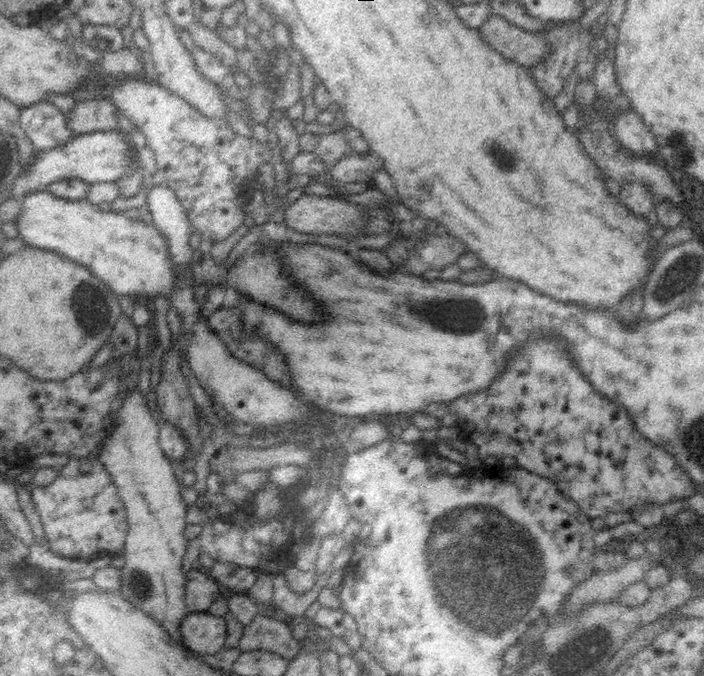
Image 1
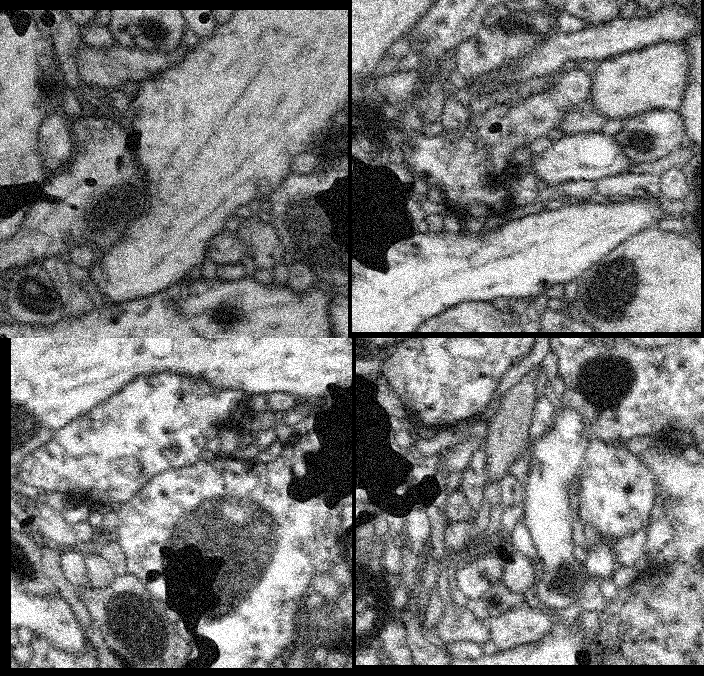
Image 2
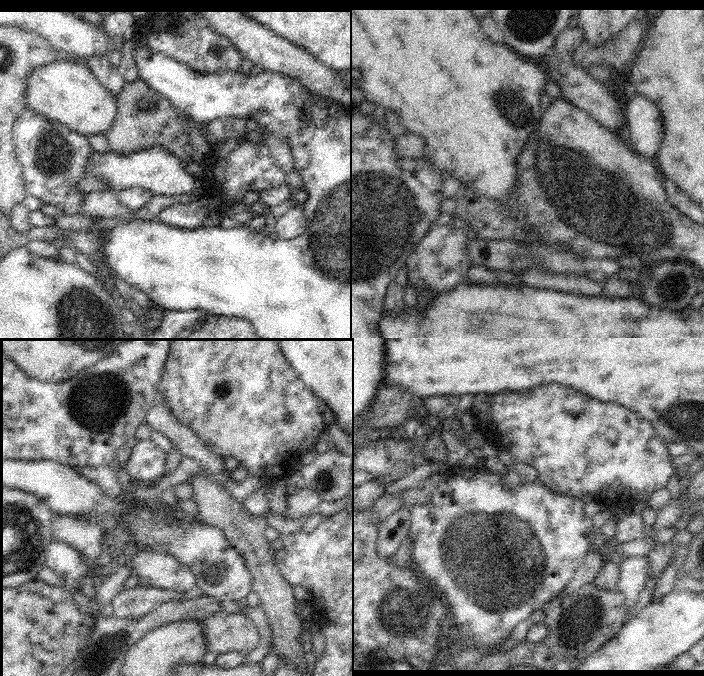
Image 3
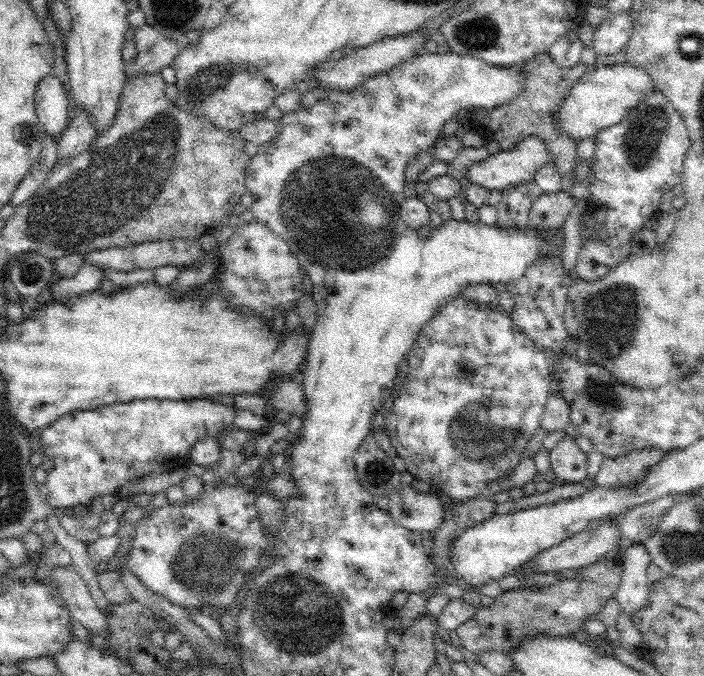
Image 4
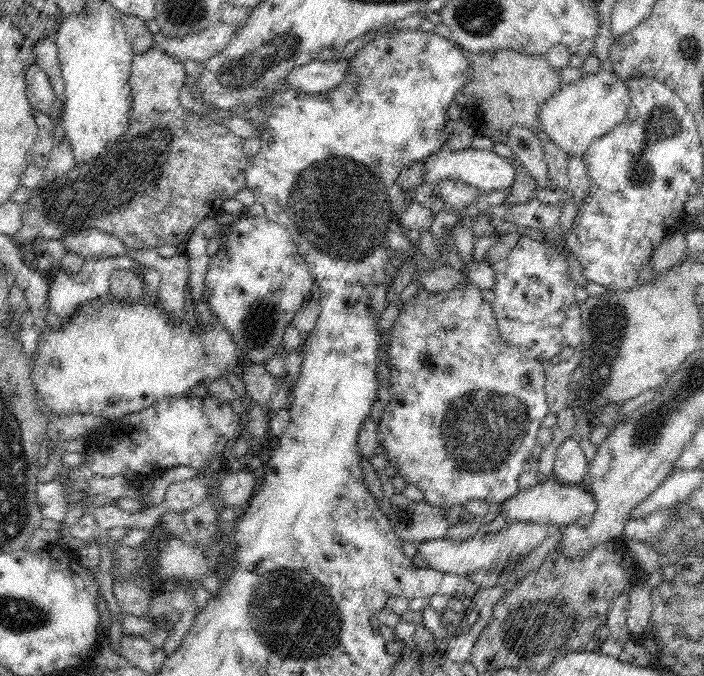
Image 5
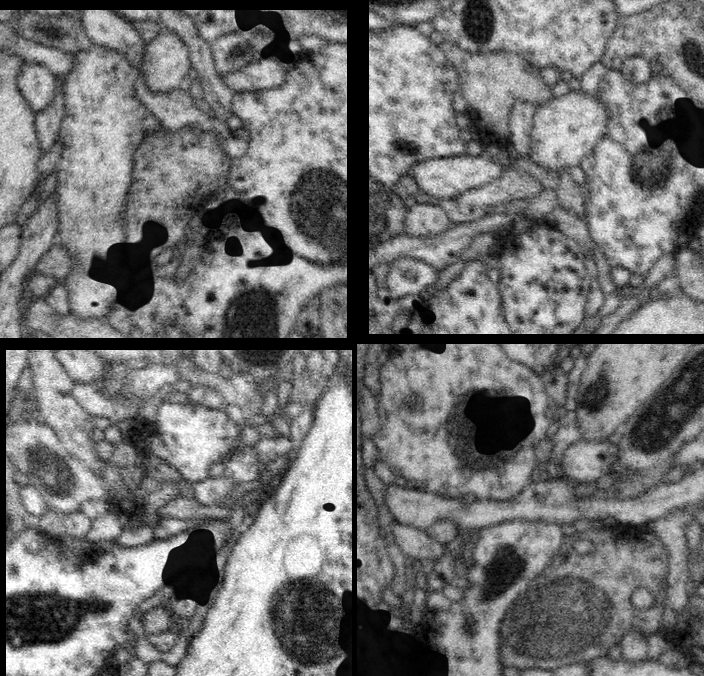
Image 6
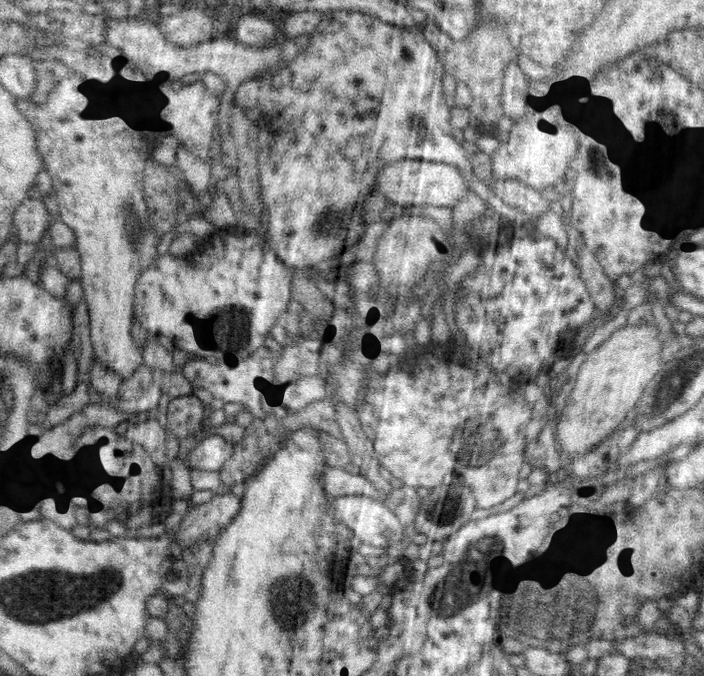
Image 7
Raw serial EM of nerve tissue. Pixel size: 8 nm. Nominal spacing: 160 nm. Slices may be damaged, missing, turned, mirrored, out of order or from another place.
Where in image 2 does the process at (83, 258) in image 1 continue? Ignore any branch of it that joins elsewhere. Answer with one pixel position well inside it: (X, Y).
(393, 283)

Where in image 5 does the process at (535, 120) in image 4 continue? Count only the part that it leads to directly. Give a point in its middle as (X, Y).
(506, 88)

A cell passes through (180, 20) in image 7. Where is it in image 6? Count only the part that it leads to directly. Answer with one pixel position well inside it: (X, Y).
(166, 62)

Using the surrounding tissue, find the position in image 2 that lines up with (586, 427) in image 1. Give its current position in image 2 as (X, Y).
(119, 419)

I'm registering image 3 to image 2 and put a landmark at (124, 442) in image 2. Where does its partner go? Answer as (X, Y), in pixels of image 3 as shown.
(582, 440)

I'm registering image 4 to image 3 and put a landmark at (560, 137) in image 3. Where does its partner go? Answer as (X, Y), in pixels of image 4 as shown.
(143, 128)

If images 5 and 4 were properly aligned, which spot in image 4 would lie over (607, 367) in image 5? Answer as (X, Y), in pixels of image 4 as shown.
(613, 368)

